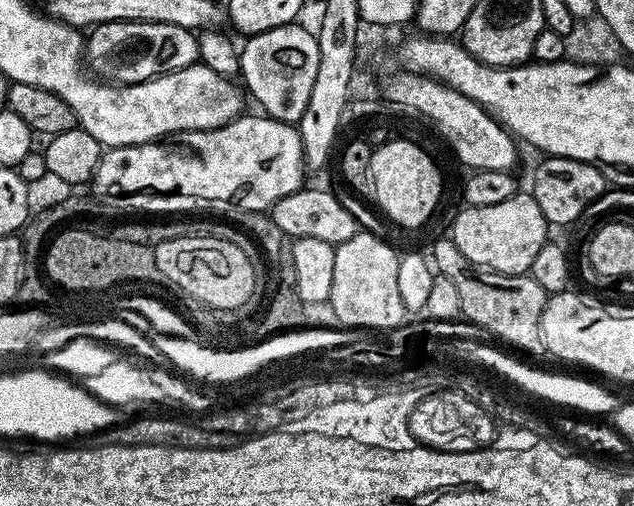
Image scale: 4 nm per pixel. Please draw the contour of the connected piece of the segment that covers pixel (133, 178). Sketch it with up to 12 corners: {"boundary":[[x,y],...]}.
{"boundary":[[293,123],[113,146],[90,189],[116,210],[179,200],[271,211],[305,185]]}

